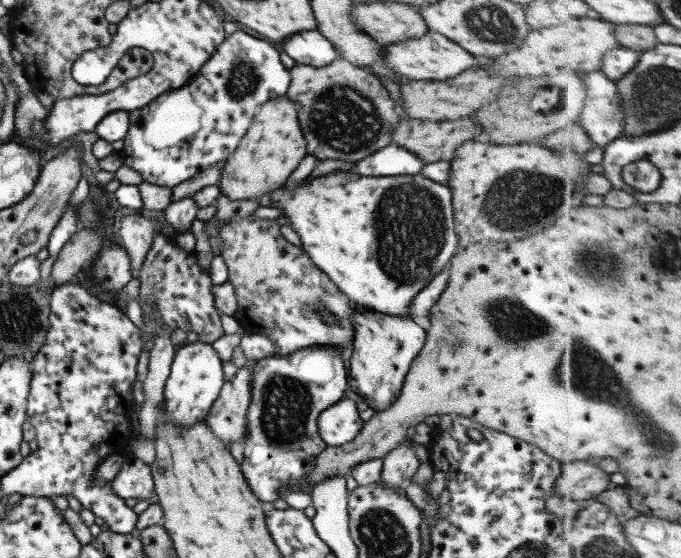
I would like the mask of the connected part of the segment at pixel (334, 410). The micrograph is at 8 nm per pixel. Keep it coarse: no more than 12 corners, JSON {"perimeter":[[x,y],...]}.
{"perimeter":[[345,397],[319,413],[326,446],[351,442],[362,424]]}

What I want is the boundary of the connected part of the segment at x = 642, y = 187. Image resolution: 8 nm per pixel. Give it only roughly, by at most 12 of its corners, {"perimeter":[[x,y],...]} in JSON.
{"perimeter":[[645,159],[622,169],[625,183],[643,193],[657,190],[659,167]]}

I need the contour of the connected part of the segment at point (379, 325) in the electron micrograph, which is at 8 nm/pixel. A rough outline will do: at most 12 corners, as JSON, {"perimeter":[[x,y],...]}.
{"perimeter":[[356,307],[349,380],[379,412],[399,396],[427,332]]}

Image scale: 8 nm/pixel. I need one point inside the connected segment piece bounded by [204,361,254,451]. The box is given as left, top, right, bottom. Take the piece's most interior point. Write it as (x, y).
(226, 418)

